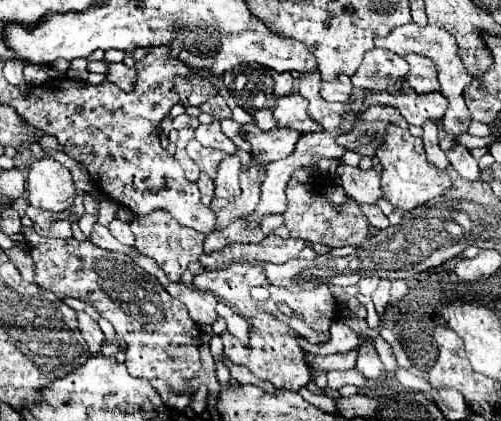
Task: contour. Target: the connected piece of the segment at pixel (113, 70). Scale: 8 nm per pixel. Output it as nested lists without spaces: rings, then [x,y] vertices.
[[[106,62],[108,66],[108,72],[106,72],[106,80],[116,84],[120,90],[124,92],[130,92],[132,90],[132,82],[134,82],[134,76],[136,76],[136,70],[134,68],[128,68],[124,66],[122,62],[118,64],[112,64],[112,62]]]

